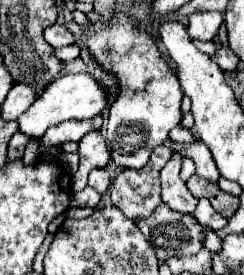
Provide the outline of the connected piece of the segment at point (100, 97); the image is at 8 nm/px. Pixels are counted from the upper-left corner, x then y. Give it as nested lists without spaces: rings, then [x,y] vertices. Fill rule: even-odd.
[[[78,73],[78,75],[62,75],[56,77],[42,95],[36,97],[36,101],[28,107],[26,113],[22,113],[22,117],[18,117],[18,131],[28,135],[28,137],[42,137],[46,133],[46,129],[68,121],[68,119],[92,119],[96,117],[106,105],[108,101],[114,97],[114,89],[110,91],[110,95],[100,87],[100,83],[96,83],[88,73]]]

